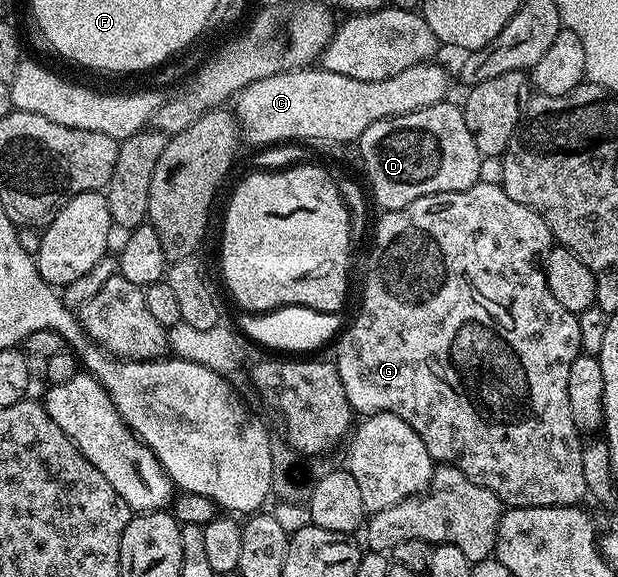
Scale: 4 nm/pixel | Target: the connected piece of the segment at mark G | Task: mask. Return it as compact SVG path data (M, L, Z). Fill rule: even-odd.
M479 181L466 190L436 192L428 196L420 196L420 200L412 200L412 204L408 204L399 210L387 210L381 216L383 218L379 220L378 227L374 230L374 255L370 258L370 271L366 274L366 287L362 290L362 307L359 308L358 315L354 318L354 323L350 327L347 325L337 335L336 345L338 344L338 347L335 348L334 355L332 355L334 367L338 369L338 375L340 376L340 384L344 384L344 396L348 396L348 404L351 410L358 416L365 416L367 414L400 416L400 420L404 420L404 424L408 424L408 428L412 428L412 432L416 432L416 436L420 436L420 440L424 440L424 448L428 448L428 452L434 457L435 463L460 468L460 472L464 472L464 476L468 476L468 480L472 480L476 484L488 488L488 492L496 495L507 507L579 505L583 501L581 498L584 496L587 497L588 494L586 485L584 484L584 460L582 459L584 442L580 437L580 431L574 426L572 411L569 407L568 372L571 371L572 362L576 360L578 355L582 354L582 341L580 340L578 315L568 312L561 306L556 301L556 296L552 296L552 292L548 288L544 263L547 256L550 255L552 247L555 245L555 240L548 228L548 224L544 224L544 220L533 208L512 200L512 196L508 196L508 192L504 192L501 186L484 184Z

